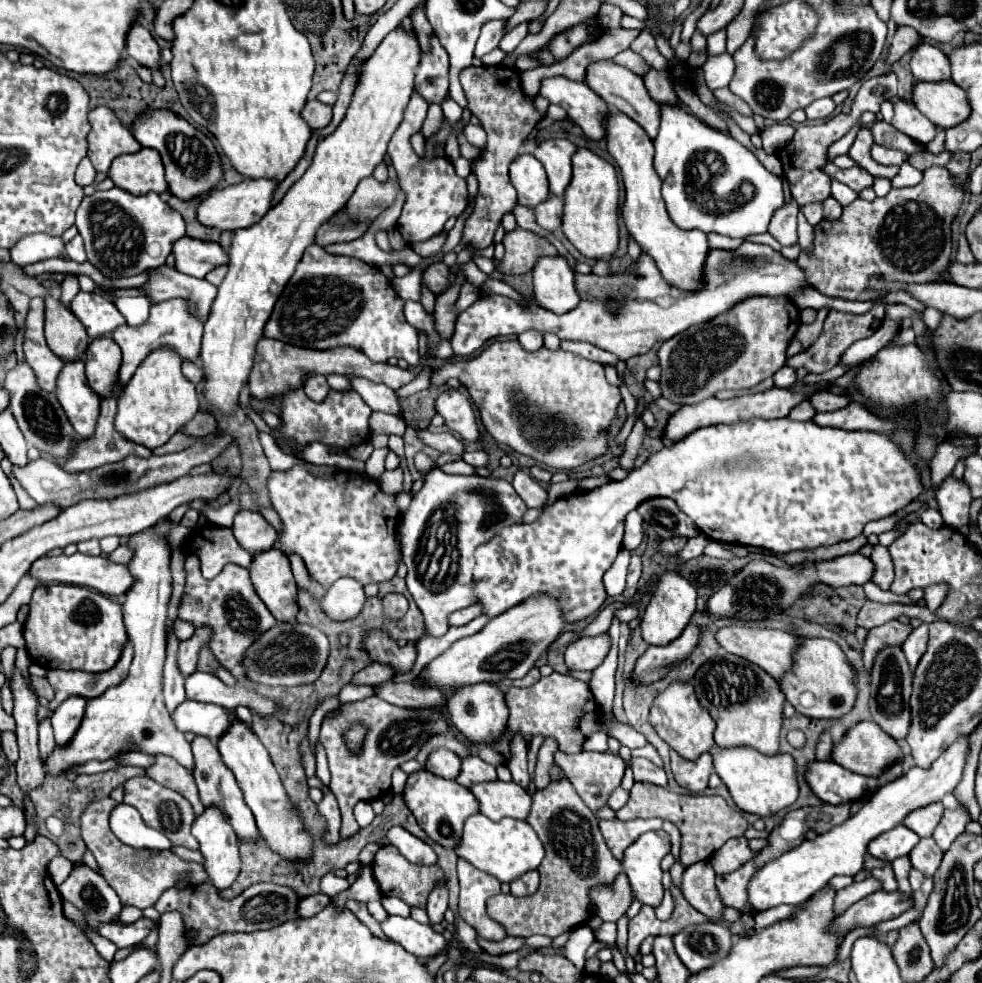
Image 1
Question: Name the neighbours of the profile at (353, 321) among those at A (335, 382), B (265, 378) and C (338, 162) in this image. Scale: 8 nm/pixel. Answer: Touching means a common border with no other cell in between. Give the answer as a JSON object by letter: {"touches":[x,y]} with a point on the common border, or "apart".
{"A":"apart","B":{"touches":[326,350]},"C":{"touches":[284,288]}}

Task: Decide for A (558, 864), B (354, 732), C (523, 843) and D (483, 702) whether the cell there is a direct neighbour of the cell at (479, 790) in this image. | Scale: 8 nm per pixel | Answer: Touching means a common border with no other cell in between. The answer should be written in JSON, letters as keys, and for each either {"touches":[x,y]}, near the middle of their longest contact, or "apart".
{"A":{"touches":[530,807]},"B":"apart","C":{"touches":[500,819]},"D":"apart"}

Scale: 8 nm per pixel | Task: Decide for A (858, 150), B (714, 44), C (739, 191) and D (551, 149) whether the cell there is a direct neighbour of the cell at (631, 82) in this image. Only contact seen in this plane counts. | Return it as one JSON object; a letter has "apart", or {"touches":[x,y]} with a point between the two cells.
{"A":"apart","B":"apart","C":{"touches":[659,122]},"D":"apart"}

